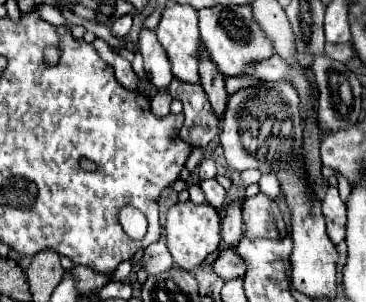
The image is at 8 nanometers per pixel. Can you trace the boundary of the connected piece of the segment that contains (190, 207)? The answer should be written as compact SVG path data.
M190 200L178 202L166 214L164 238L176 266L184 270L194 270L204 262L206 256L216 252L220 246L220 214L210 208L210 204L194 204Z

